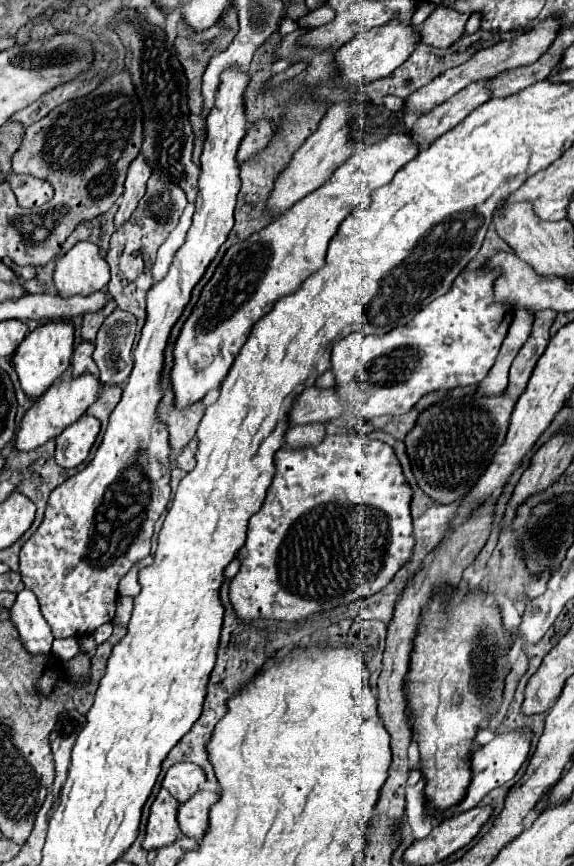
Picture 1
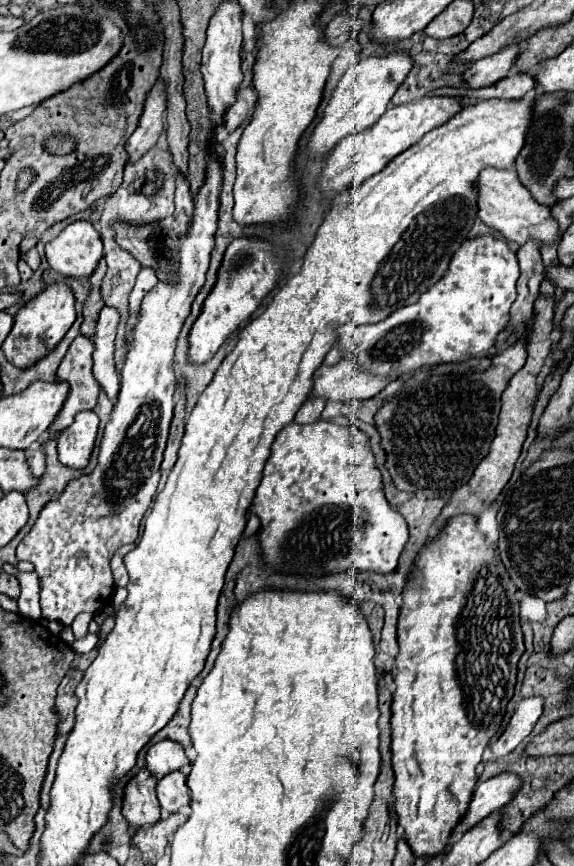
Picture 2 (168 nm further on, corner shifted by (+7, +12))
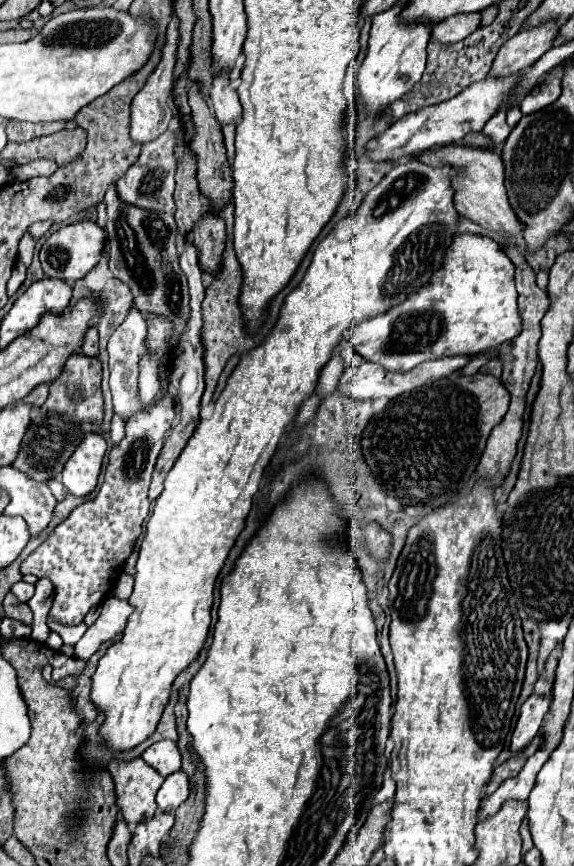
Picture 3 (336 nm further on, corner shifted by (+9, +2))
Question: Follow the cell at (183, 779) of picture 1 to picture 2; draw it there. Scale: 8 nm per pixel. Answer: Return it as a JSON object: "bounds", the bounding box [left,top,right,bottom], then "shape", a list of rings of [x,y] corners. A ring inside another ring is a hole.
{"bounds":[146,740,190,778],"shape":[[[174,740],[156,742],[146,752],[146,768],[158,778],[166,776],[168,772],[180,770],[186,764],[190,764],[190,760],[186,758],[184,748]]]}

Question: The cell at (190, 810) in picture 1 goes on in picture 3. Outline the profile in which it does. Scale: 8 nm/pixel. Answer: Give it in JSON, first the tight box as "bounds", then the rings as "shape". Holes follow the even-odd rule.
{"bounds":[156,770,188,812],"shape":[[[182,770],[170,774],[156,794],[160,812],[174,812],[188,798],[188,778]]]}

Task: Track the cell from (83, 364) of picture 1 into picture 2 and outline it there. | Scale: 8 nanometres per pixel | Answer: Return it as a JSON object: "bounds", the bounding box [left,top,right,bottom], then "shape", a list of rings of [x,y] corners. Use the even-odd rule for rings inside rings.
{"bounds":[48,336,100,438],"shape":[[[78,336],[62,358],[62,364],[58,368],[58,382],[68,382],[70,392],[56,420],[48,428],[48,438],[60,436],[60,432],[68,428],[68,424],[72,424],[78,412],[92,410],[96,406],[100,384],[96,384],[96,378],[92,374],[92,352],[94,342],[86,336]]]}

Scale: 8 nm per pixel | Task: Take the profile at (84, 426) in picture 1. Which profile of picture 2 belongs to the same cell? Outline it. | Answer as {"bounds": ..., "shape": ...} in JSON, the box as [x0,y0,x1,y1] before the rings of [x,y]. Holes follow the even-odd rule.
{"bounds":[58,410,98,470],"shape":[[[92,410],[80,412],[74,418],[74,424],[68,426],[58,438],[60,462],[74,470],[86,468],[96,444],[96,436],[98,436],[98,416]]]}

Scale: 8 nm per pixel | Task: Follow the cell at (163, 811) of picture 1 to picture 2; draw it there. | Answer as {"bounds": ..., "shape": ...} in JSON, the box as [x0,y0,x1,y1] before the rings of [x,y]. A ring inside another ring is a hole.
{"bounds":[122,768,160,828],"shape":[[[140,768],[138,774],[124,788],[122,814],[136,828],[148,826],[160,820],[156,784],[158,784],[158,778],[152,776],[146,768]]]}

